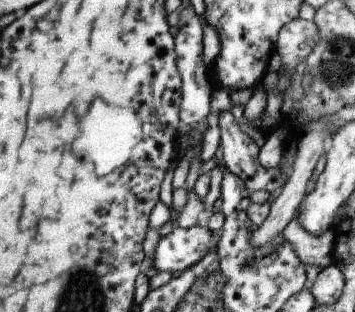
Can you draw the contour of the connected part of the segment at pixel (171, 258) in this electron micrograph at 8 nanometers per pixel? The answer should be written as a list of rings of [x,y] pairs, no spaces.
[[[200,223],[188,229],[181,227],[175,228],[169,235],[160,238],[157,249],[153,252],[153,268],[157,268],[158,273],[183,273],[184,270],[201,262],[211,250],[217,250],[217,244],[219,244],[219,239],[213,238],[212,230],[205,226],[204,223]]]

